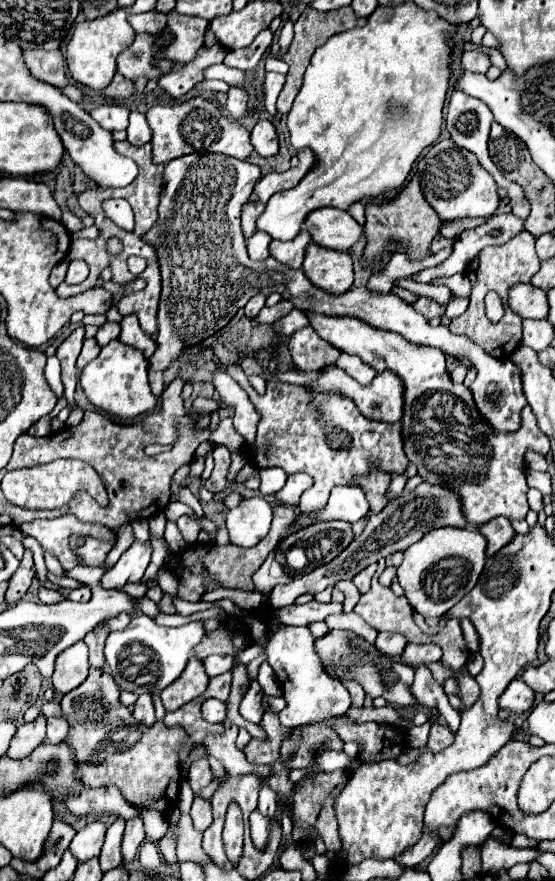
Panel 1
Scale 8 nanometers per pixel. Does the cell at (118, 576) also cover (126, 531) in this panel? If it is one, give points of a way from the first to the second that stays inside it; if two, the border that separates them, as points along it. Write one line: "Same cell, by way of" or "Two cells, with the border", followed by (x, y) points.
Two cells, with the border (110, 567), (113, 567), (118, 562), (120, 556), (136, 540)

